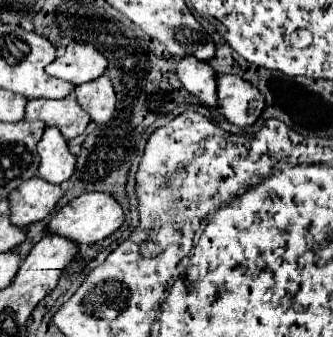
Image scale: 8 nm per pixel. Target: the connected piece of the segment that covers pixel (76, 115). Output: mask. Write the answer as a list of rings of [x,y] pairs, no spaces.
[[[74,97],[64,99],[30,99],[26,105],[26,117],[28,121],[44,121],[48,127],[56,125],[62,129],[62,135],[66,139],[74,139],[84,133],[84,129],[90,123],[90,115],[80,109],[78,101]]]

